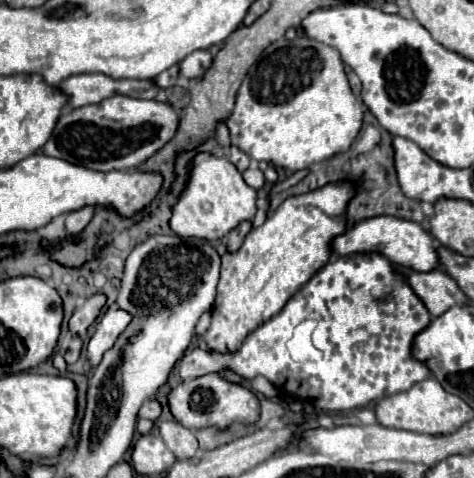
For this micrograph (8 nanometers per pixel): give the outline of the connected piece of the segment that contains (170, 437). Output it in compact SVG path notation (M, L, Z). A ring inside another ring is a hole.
M170 420L170 422L158 422L160 428L160 436L166 442L166 446L174 452L174 456L178 460L188 460L192 456L196 456L198 452L198 440L194 436L194 430L180 426L178 422Z

